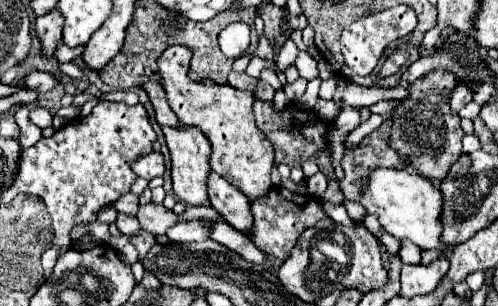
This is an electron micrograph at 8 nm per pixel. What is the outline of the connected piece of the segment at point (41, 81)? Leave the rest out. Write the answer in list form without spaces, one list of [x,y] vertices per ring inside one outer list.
[[[31,71],[23,81],[23,89],[31,89],[37,93],[45,93],[45,91],[53,89],[55,85],[57,85],[55,77],[51,73],[43,73],[43,71]]]

